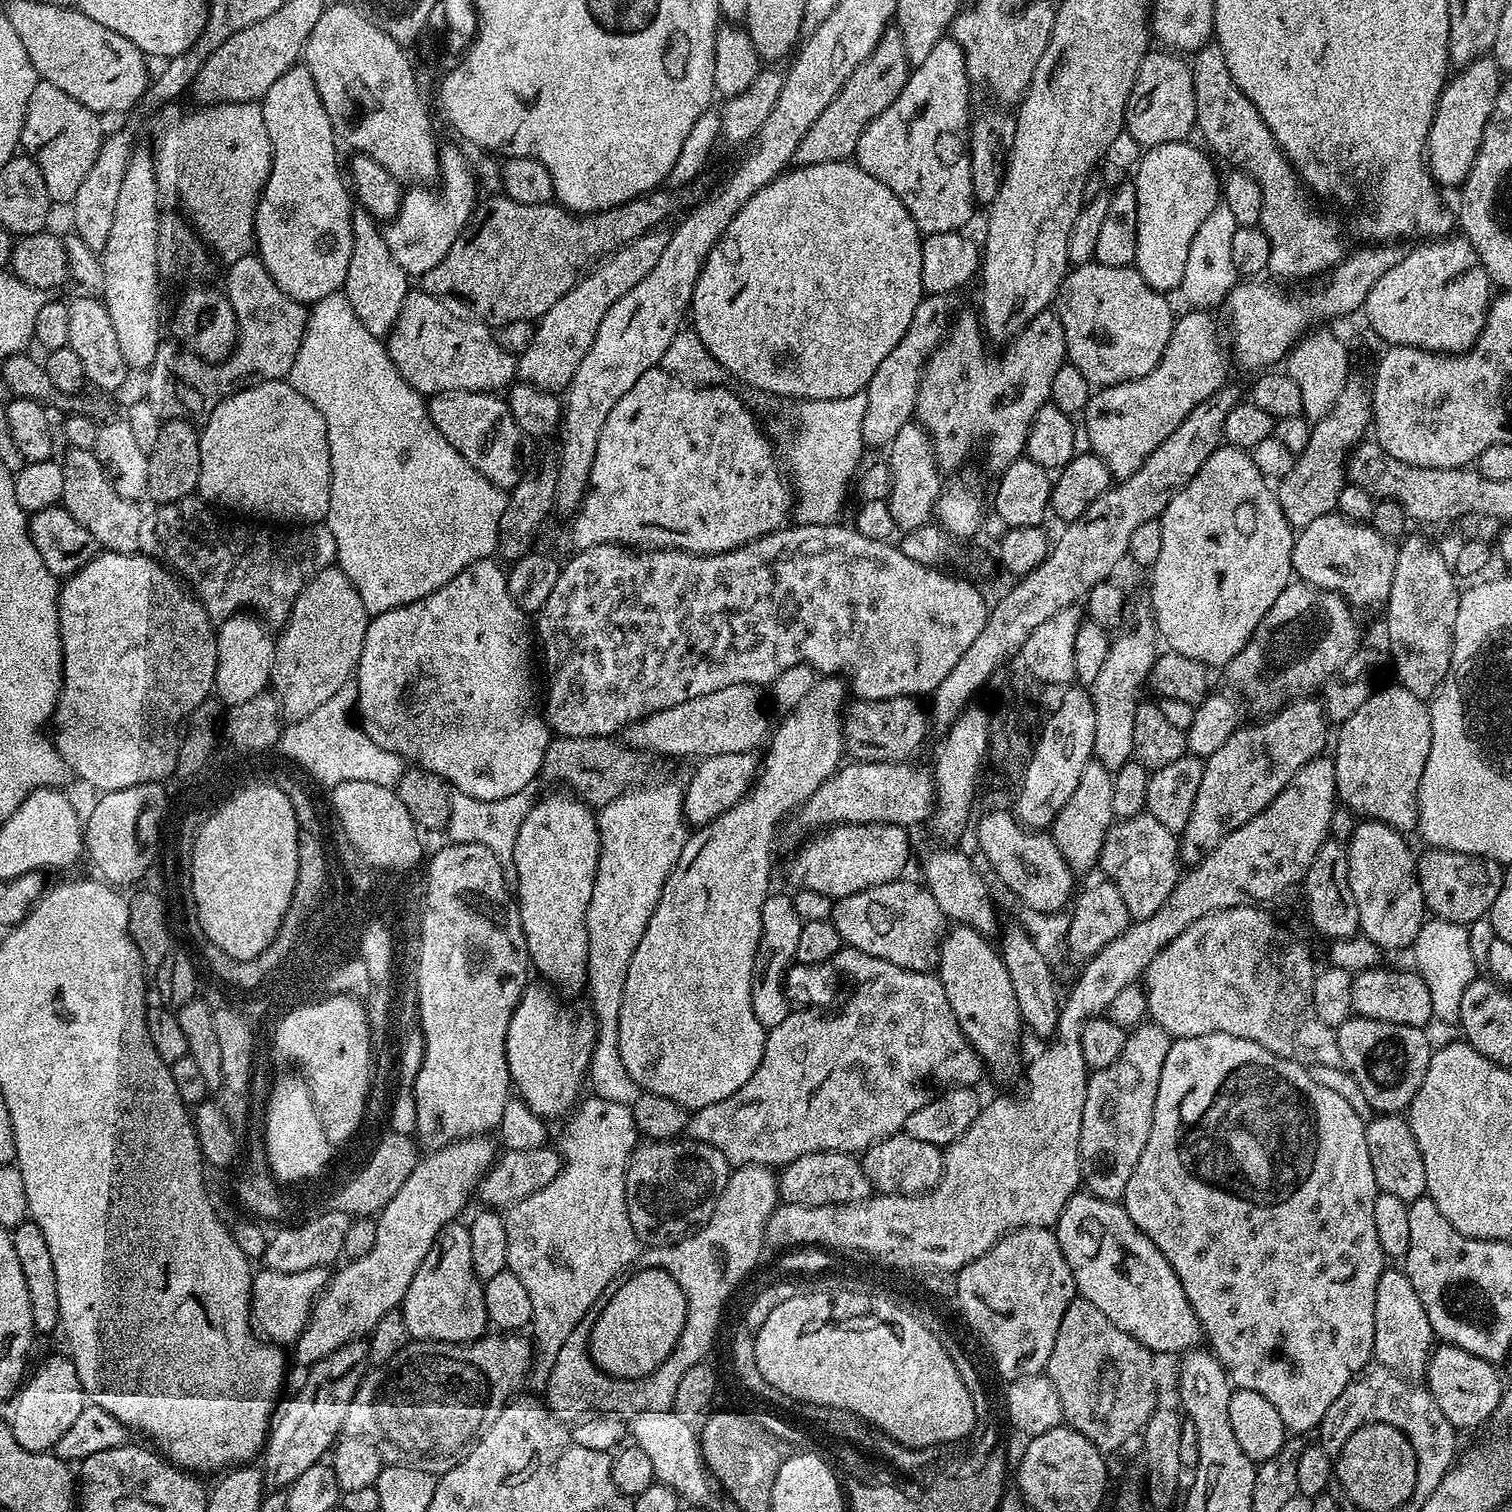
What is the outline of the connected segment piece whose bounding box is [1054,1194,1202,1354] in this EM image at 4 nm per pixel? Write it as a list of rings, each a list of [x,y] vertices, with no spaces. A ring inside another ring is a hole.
[[[1091,1194],[1072,1196],[1054,1231],[1074,1274],[1077,1293],[1094,1302],[1118,1330],[1142,1342],[1153,1354],[1183,1354],[1201,1347],[1200,1322],[1186,1298],[1186,1290],[1182,1290],[1182,1282],[1178,1282],[1178,1274],[1174,1274],[1162,1250],[1134,1226],[1123,1203]]]

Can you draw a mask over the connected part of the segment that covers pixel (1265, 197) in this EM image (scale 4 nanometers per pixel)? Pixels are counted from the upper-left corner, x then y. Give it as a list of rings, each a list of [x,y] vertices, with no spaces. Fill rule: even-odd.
[[[1209,42],[1197,48],[1190,67],[1194,78],[1196,128],[1204,135],[1207,147],[1232,164],[1228,166],[1235,171],[1250,174],[1250,178],[1262,186],[1262,218],[1258,227],[1266,234],[1270,246],[1267,271],[1273,272],[1273,277],[1281,276],[1276,277],[1281,281],[1308,282],[1317,274],[1335,268],[1346,256],[1339,218],[1327,216],[1312,205],[1313,197],[1278,146],[1274,134],[1270,134],[1270,126],[1266,126],[1254,102],[1250,102],[1234,82],[1230,66],[1226,66],[1226,54],[1222,54],[1219,44]]]

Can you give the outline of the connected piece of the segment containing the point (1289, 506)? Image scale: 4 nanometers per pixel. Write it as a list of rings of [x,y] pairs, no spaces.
[[[1356,378],[1349,379],[1347,385],[1334,402],[1331,410],[1312,424],[1310,442],[1294,462],[1294,470],[1286,474],[1275,485],[1274,491],[1286,514],[1286,522],[1293,530],[1310,526],[1314,518],[1331,516],[1337,511],[1338,494],[1346,483],[1346,457],[1349,451],[1365,439],[1364,431],[1369,431],[1372,423],[1372,398],[1369,389]]]

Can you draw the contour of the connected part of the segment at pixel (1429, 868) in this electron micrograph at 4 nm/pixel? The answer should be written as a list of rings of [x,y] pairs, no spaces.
[[[1435,846],[1429,852],[1419,853],[1416,861],[1416,877],[1422,890],[1424,907],[1433,917],[1451,923],[1469,925],[1475,920],[1483,920],[1502,890],[1504,868],[1501,861],[1488,860],[1485,856],[1471,856],[1465,852],[1451,852]]]

